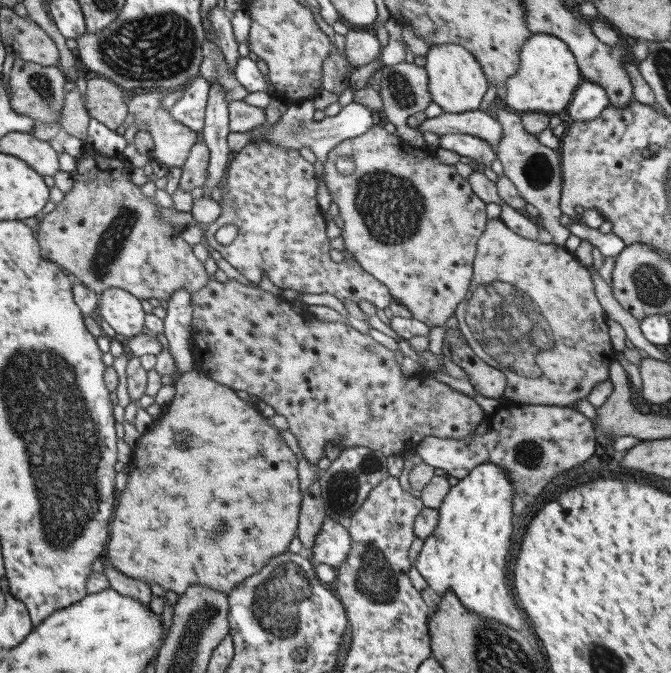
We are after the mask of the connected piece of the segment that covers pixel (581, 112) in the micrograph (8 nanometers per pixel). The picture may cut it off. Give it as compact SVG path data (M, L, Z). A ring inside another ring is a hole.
M586 80L574 92L572 100L566 108L564 118L566 121L586 122L598 118L600 113L610 104L604 88Z

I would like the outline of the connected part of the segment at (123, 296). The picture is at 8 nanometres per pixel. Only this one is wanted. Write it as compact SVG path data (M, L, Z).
M110 288L99 296L98 310L116 333L132 338L144 332L146 312L136 296Z

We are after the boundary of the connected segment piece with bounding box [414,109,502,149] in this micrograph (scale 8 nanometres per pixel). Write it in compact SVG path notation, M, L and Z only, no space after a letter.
M479 109L465 113L442 113L434 118L425 119L417 128L421 133L434 132L434 134L471 134L488 142L496 149L502 138L502 125L491 112Z

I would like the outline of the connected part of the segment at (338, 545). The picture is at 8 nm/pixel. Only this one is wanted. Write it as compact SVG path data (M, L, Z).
M325 519L318 534L311 550L311 560L314 564L327 564L336 570L348 559L352 549L348 530L334 520Z

